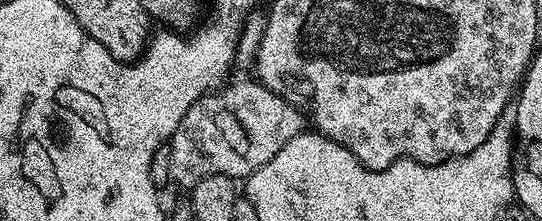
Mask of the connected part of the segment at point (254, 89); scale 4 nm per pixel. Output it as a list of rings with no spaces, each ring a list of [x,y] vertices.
[[[259,80],[240,81],[199,97],[182,115],[182,123],[172,132],[170,155],[171,184],[191,190],[206,175],[226,175],[247,179],[258,167],[270,163],[290,139],[305,132],[306,117],[295,105],[261,85]]]

